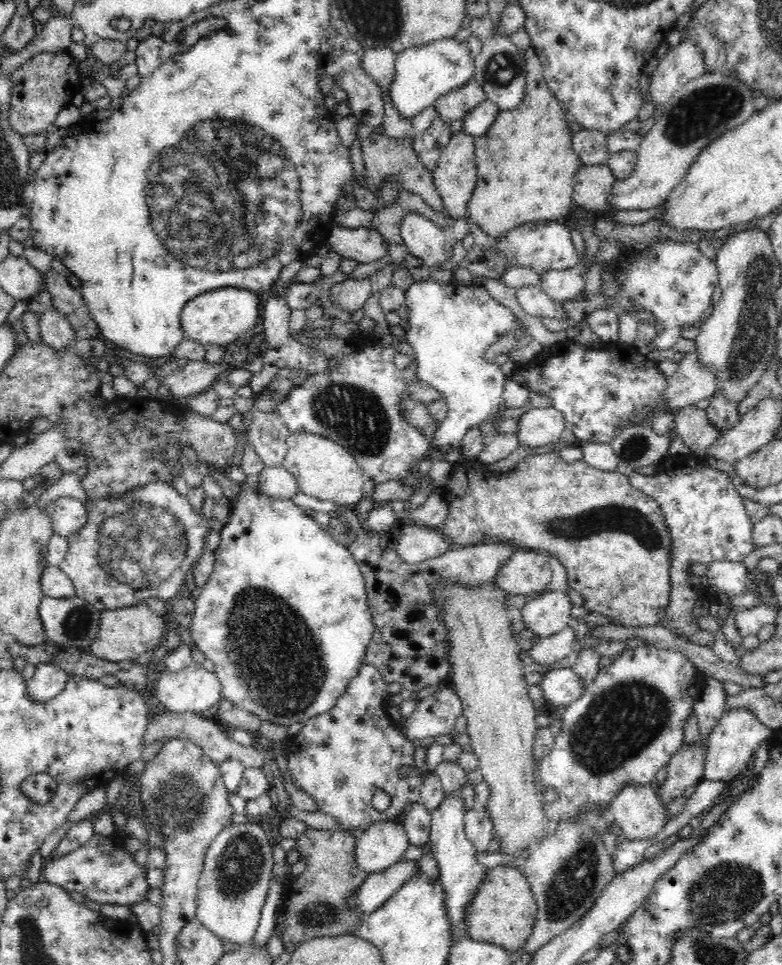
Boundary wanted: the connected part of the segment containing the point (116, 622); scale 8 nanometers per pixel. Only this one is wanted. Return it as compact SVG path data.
M146 602L126 608L101 611L100 626L96 638L90 643L88 651L109 662L134 661L144 652L153 650L165 641L168 631L167 618L153 612Z

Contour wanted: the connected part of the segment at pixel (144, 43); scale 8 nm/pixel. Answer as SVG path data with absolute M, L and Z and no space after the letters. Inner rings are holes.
M150 34L139 42L135 50L135 65L140 77L152 74L168 57L173 55L171 41L164 40L158 34Z

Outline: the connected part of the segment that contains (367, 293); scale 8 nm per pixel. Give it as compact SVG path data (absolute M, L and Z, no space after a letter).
M346 277L330 290L329 303L334 303L338 308L353 313L354 310L362 311L362 306L371 296L371 277L354 279Z

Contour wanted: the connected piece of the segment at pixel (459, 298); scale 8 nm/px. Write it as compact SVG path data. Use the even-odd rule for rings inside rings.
M426 280L425 282L415 283L414 285L408 287L405 304L408 306L408 314L410 318L408 318L408 331L406 336L406 342L412 345L414 349L414 356L412 358L413 363L417 367L417 378L421 381L426 382L430 386L436 388L437 392L440 393L441 397L444 397L446 404L448 405L447 417L444 418L442 422L439 422L435 433L433 434L433 439L431 440L431 444L433 446L437 446L437 448L441 448L446 452L450 452L450 450L458 450L460 446L462 446L462 440L465 434L468 432L469 428L479 427L482 422L494 422L497 419L499 422L498 412L504 409L503 406L503 392L505 389L505 382L507 381L507 376L504 375L504 372L500 369L500 367L494 363L488 361L486 359L486 355L484 355L484 350L488 348L488 346L494 344L500 337L504 335L513 334L518 337L518 340L523 338L526 335L529 335L528 328L526 328L519 319L512 314L512 309L508 309L504 307L501 303L498 303L488 291L480 287L480 285L472 284L472 285L460 285L457 280L453 280L452 282L446 283L436 283L434 280Z

